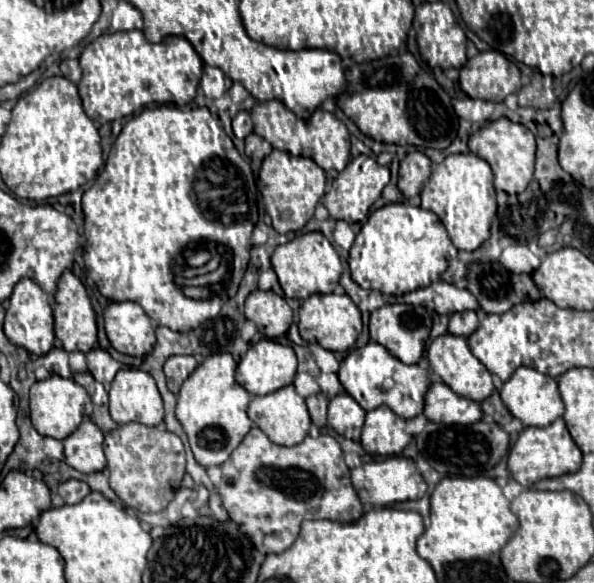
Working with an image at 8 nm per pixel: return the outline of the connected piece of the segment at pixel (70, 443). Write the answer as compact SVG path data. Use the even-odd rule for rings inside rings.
M85 419L65 441L65 463L81 473L103 471L107 461L103 455L105 433L91 421Z

